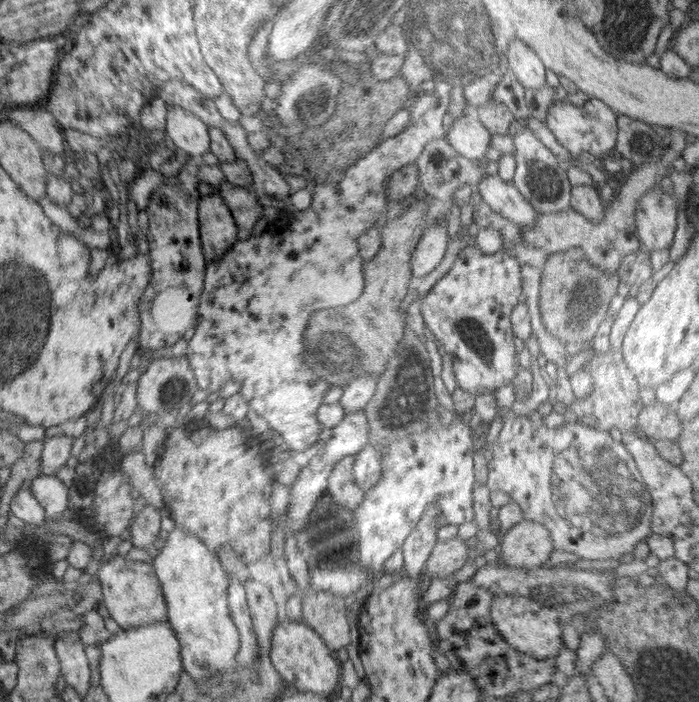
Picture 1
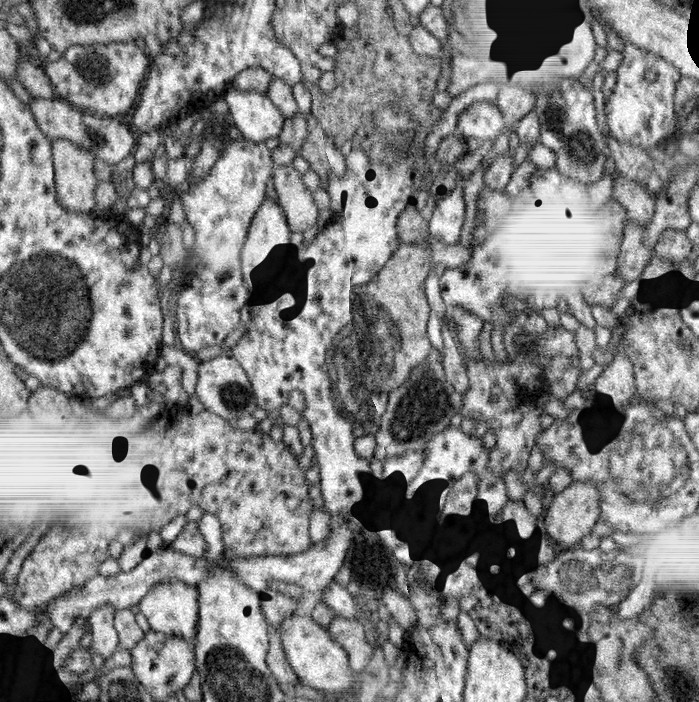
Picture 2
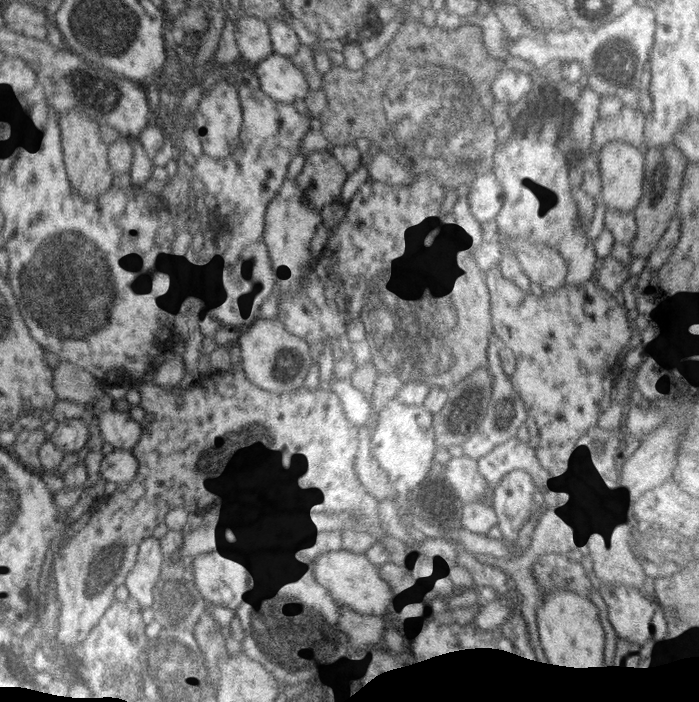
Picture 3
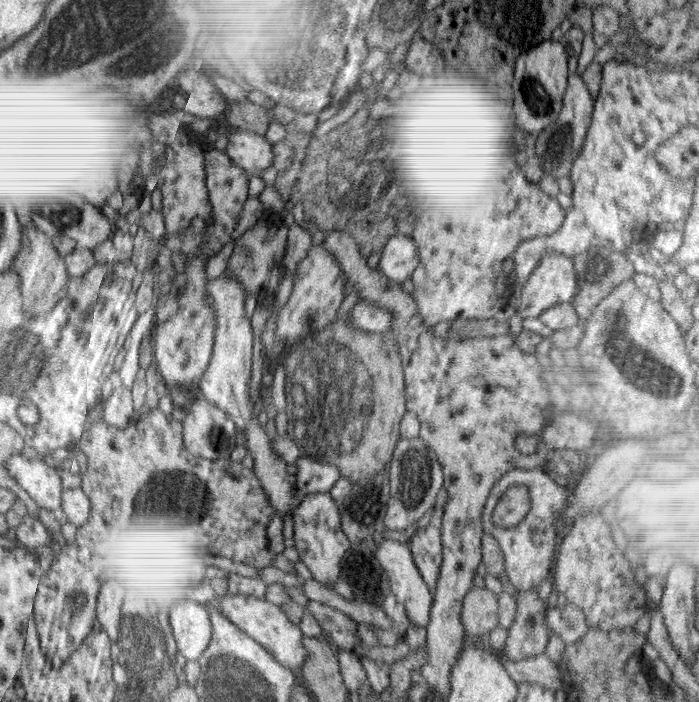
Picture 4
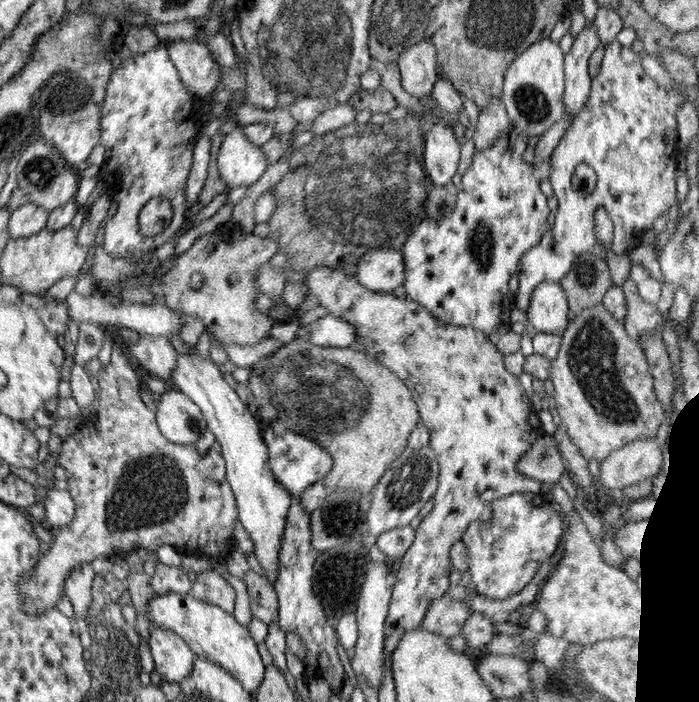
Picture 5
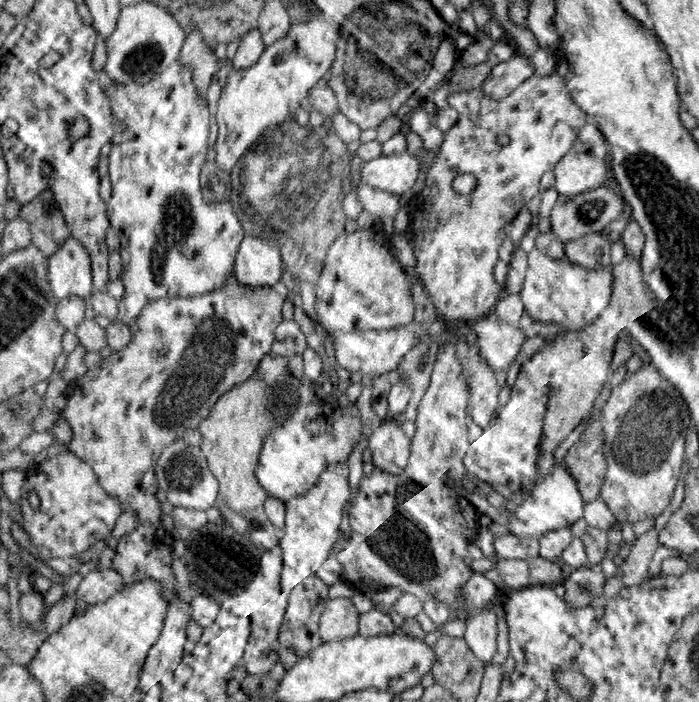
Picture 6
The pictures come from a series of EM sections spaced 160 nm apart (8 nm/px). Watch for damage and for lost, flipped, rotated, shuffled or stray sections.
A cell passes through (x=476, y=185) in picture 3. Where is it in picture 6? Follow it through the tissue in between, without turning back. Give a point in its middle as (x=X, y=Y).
(x=256, y=263)

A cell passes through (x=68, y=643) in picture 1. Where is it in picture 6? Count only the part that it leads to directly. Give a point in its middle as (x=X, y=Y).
(x=480, y=629)

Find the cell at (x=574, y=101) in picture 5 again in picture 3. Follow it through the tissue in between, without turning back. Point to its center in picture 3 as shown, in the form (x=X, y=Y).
(x=614, y=55)

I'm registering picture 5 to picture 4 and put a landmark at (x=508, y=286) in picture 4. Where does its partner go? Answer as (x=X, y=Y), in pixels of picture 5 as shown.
(x=505, y=301)

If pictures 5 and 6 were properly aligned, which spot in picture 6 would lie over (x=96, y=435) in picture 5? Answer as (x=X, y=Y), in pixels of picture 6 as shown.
(x=447, y=498)

